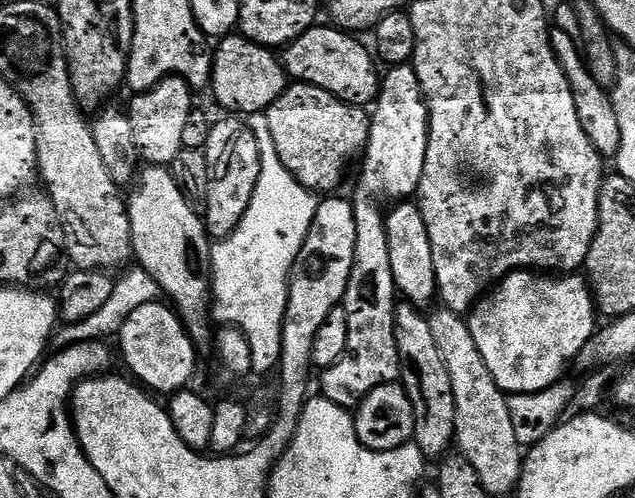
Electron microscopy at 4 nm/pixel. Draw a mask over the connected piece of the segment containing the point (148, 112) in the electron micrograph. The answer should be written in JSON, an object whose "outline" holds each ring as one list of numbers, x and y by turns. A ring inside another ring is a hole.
{"outline":[[171,76,159,82,151,91,140,91,134,96,129,114,133,121,133,137,137,140,140,156,151,165,170,165,183,151,181,132,185,130,185,120,193,109,191,103,193,89,183,78]]}

